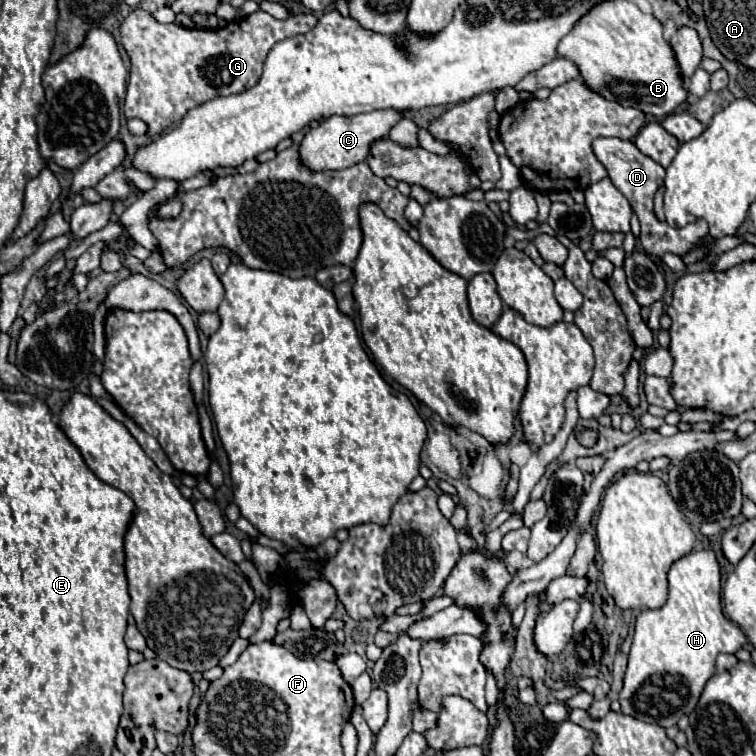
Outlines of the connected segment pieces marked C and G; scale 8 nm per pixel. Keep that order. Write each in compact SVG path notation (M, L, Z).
M376 110L370 114L358 114L352 118L346 116L334 116L334 118L326 118L324 122L320 122L318 128L310 130L302 144L300 144L300 158L306 166L310 166L310 170L342 170L348 166L354 166L362 160L366 160L370 146L376 140L384 140L388 138L388 132L404 118L402 110Z
M136 8L120 26L120 42L132 64L124 116L144 120L148 134L160 134L170 124L180 122L192 106L252 88L260 80L268 50L284 38L312 30L316 22L314 14L290 14L286 20L276 20L258 10L220 30L198 30L160 24L150 12Z

